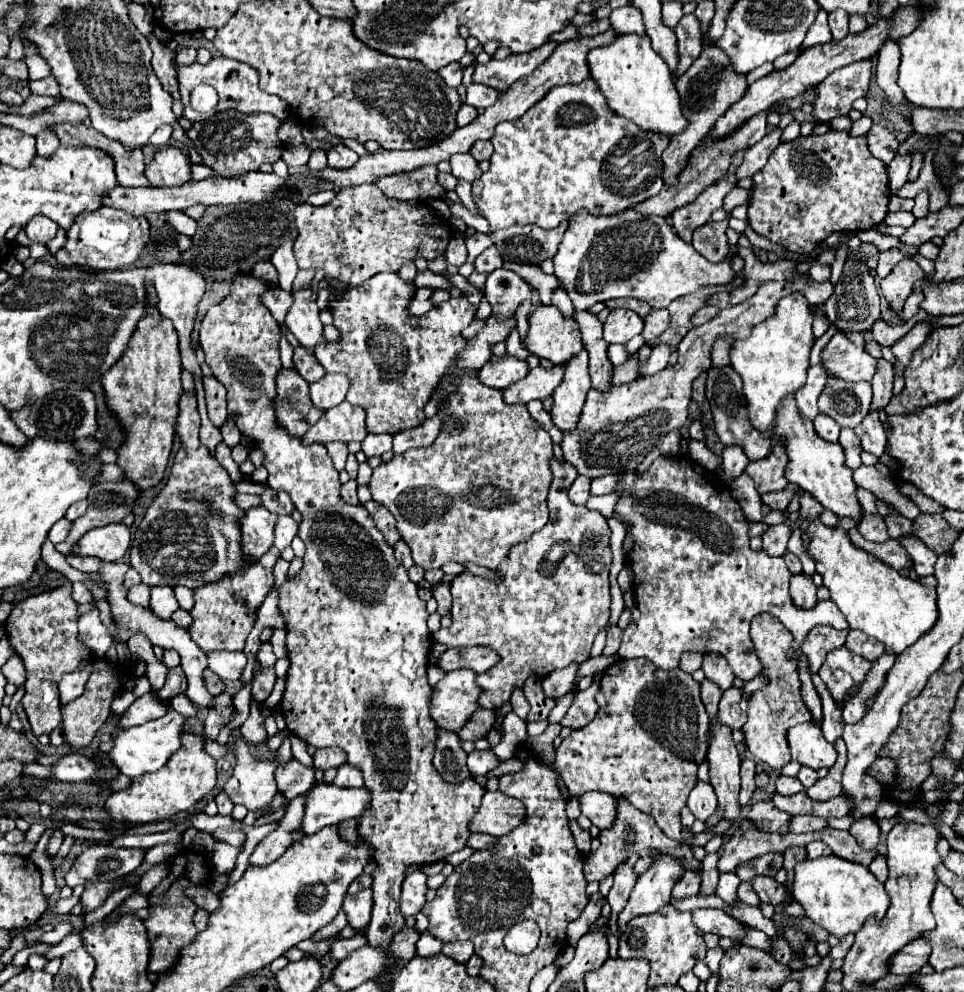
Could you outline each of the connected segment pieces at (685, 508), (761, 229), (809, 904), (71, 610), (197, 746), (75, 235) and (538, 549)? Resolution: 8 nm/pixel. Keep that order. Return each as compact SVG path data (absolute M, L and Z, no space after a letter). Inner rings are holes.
M658 457L648 469L644 475L636 477L634 471L624 471L622 479L620 479L620 485L618 485L620 491L624 491L620 503L616 505L616 513L620 513L622 521L624 523L630 523L630 531L634 535L634 549L632 553L628 555L628 565L632 565L632 571L634 571L634 595L636 595L636 603L638 603L638 609L642 613L642 617L634 623L630 623L626 629L624 629L624 635L622 635L622 645L620 645L620 651L618 651L618 657L620 659L636 659L636 657L644 657L648 661L652 661L656 667L660 669L676 669L680 665L680 657L684 653L700 653L700 655L706 655L706 653L720 653L722 657L726 657L728 665L732 667L734 675L742 681L750 681L754 679L762 665L754 653L754 645L752 645L752 639L748 635L748 629L750 629L750 621L754 615L758 613L770 613L770 615L776 615L788 629L792 629L794 637L796 637L796 643L794 647L806 637L806 633L816 627L816 625L832 625L836 629L848 629L846 625L846 617L842 617L842 611L834 605L834 601L820 601L814 605L814 609L798 609L794 603L792 603L792 597L790 597L790 577L792 573L788 571L786 563L782 557L770 557L766 551L752 551L750 549L750 537L748 537L748 521L742 513L742 507L738 505L738 501L732 497L730 493L730 487L716 477L716 473L704 469L702 465L698 465L696 461L692 459L686 459L686 457Z
M828 131L824 135L798 137L794 141L780 143L770 155L764 169L752 175L752 199L748 205L748 221L758 235L788 247L802 255L824 241L834 231L864 231L884 221L888 213L888 177L886 165L868 151L866 137L852 137L844 131Z
M830 855L812 861L806 859L794 867L794 873L792 897L804 907L806 917L822 925L838 939L846 937L848 933L858 933L858 929L862 929L870 917L880 921L886 915L890 899L884 891L884 883L880 883L866 865Z
M66 581L52 591L16 603L6 621L6 637L10 641L10 647L22 657L26 665L26 693L22 697L22 705L28 713L36 737L50 733L62 721L62 715L58 713L58 681L62 679L62 675L72 673L74 669L80 669L82 665L92 661L92 651L76 639L78 617L78 605L72 599L72 589Z
M184 733L182 747L170 757L170 761L162 769L154 773L146 773L142 777L134 777L130 787L112 793L108 797L104 809L110 815L110 819L120 821L124 825L138 827L150 821L170 819L176 813L188 811L198 801L202 801L202 797L210 795L214 791L214 785L216 785L216 763L204 751L202 737Z
M100 207L94 213L80 215L68 229L68 243L56 253L64 267L90 267L96 271L128 269L150 241L150 223L146 217L134 217L112 207Z
M552 461L552 485L548 493L550 521L534 537L524 543L518 543L510 549L510 555L496 569L504 579L500 583L482 579L472 573L460 573L454 577L452 585L452 625L450 629L440 629L432 637L436 643L446 647L468 647L468 645L486 645L500 655L500 663L488 669L484 675L478 675L478 685L482 687L480 705L484 709L500 709L512 695L512 689L522 687L528 675L544 679L554 669L568 667L570 663L582 663L590 657L590 649L596 633L608 623L610 617L610 583L608 573L612 565L610 549L610 527L606 517L588 507L578 507L568 497L568 487L574 481L576 469L568 463Z

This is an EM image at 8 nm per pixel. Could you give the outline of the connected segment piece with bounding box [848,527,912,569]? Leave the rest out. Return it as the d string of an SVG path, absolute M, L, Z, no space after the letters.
M858 527L850 529L848 535L850 535L852 543L854 543L858 549L864 549L864 551L876 555L878 559L882 559L884 563L892 565L894 569L904 569L904 567L910 569L910 567L912 567L910 555L906 553L904 547L900 547L898 541L894 541L894 539L890 539L890 541L886 541L886 543L872 543L872 541L866 541L866 539L858 533Z

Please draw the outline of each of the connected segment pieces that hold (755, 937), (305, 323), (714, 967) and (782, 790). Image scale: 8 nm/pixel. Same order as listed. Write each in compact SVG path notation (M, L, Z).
M752 931L748 937L744 937L746 941L742 941L744 945L752 945L752 947L760 947L762 951L768 951L770 943L768 943L768 937L762 935L762 931Z
M310 287L294 293L294 305L286 315L286 325L300 345L310 353L314 353L318 345L328 343L324 337L324 325L320 321L320 311L316 307L316 295Z
M720 946L709 949L706 953L704 962L708 965L712 973L719 975L719 963L723 957L724 951Z
M780 775L778 781L776 781L776 791L780 795L794 795L794 793L804 791L804 785L796 777L784 777L784 775Z

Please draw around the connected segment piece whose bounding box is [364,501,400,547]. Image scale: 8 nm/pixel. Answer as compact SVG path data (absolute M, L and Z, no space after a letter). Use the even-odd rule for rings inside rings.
M368 501L364 507L368 509L370 517L374 519L374 523L376 523L376 527L378 527L378 531L386 537L388 545L392 545L392 547L394 547L394 545L400 541L400 535L398 535L398 531L396 531L396 521L394 521L394 517L388 513L388 509L386 509L386 507L378 505L376 501Z

